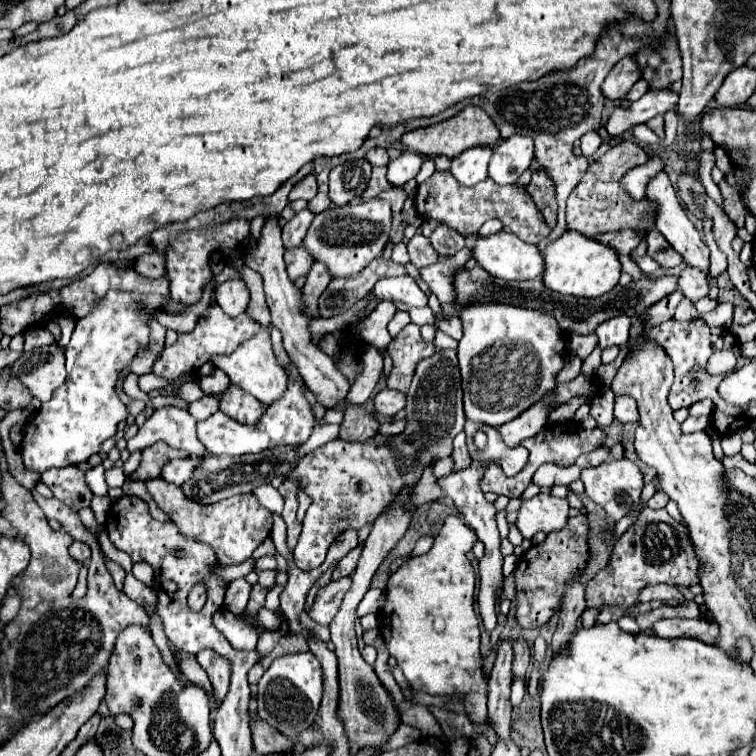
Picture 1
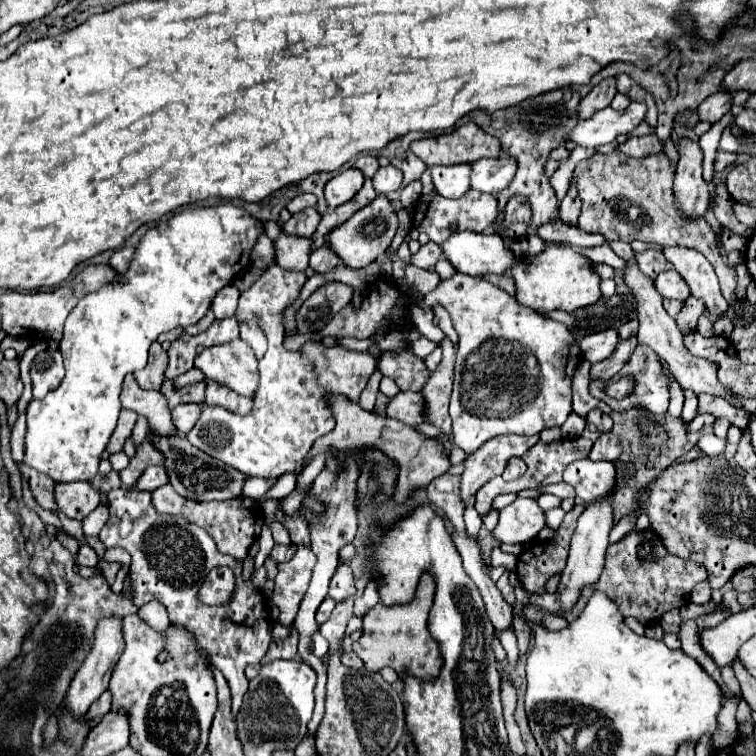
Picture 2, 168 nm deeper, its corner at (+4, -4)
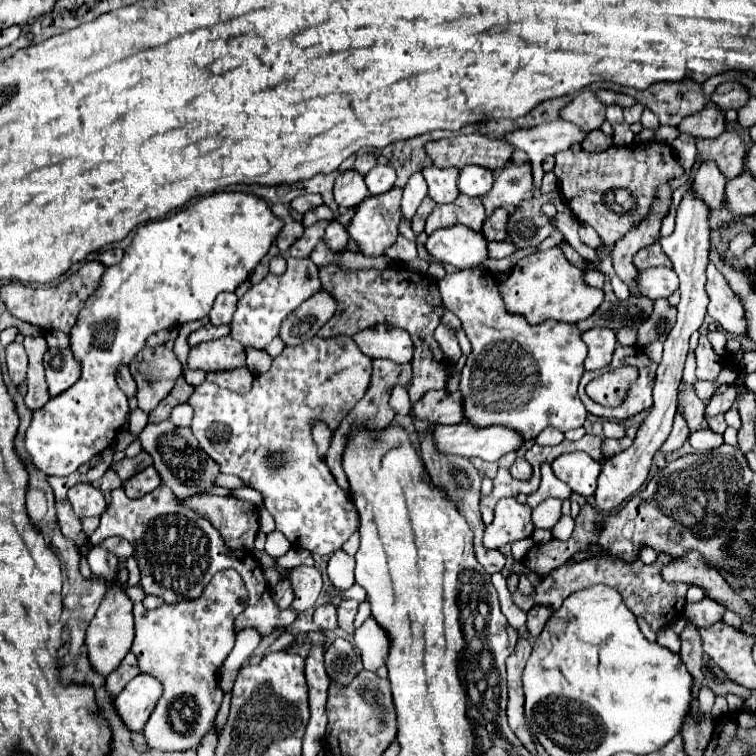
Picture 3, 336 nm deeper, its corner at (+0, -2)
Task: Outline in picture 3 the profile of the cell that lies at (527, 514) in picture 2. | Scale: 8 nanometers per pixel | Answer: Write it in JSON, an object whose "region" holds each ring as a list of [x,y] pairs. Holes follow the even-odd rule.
{"region":[[[500,499],[494,511],[494,521],[486,527],[484,547],[500,549],[506,543],[528,539],[534,533],[530,505],[512,499]]]}

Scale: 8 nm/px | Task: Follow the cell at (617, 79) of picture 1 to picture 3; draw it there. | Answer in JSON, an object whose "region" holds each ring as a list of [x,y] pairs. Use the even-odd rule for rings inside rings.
{"region":[[[584,89],[564,107],[564,111],[560,111],[560,117],[576,123],[584,131],[592,131],[600,129],[600,125],[606,121],[606,107],[600,103],[600,99],[596,99],[594,91]]]}

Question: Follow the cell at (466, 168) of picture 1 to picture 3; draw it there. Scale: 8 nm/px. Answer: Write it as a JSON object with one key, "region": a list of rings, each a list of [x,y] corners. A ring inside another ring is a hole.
{"region":[[[428,165],[422,169],[422,175],[428,183],[428,197],[432,197],[436,203],[452,203],[456,195],[460,195],[460,189],[456,187],[456,179],[460,177],[460,171],[456,171],[456,167],[440,169]]]}

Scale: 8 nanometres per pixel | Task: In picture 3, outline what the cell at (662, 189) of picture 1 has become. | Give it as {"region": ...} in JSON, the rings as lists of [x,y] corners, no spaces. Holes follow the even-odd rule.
{"region":[[[708,263],[706,269],[708,281],[706,281],[706,293],[710,297],[708,315],[728,333],[732,335],[744,335],[746,333],[746,321],[744,321],[744,309],[736,295],[732,293],[728,281],[722,277],[722,273]]]}

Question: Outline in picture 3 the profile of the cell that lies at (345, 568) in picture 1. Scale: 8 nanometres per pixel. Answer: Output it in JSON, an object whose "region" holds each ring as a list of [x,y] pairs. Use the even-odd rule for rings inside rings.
{"region":[[[344,599],[340,605],[338,605],[338,625],[340,629],[344,629],[346,633],[354,633],[354,627],[352,627],[352,621],[354,621],[354,615],[358,611],[358,601],[354,599]]]}

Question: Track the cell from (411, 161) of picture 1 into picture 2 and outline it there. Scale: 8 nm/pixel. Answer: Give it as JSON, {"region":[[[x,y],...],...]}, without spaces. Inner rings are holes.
{"region":[[[386,165],[386,167],[380,167],[374,177],[372,177],[372,183],[374,183],[374,189],[378,195],[386,195],[390,191],[396,191],[400,185],[402,185],[402,171],[396,169],[394,165]]]}

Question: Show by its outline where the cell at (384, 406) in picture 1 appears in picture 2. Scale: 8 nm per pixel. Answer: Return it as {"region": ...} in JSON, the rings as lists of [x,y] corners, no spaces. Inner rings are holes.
{"region":[[[398,393],[394,399],[390,399],[388,417],[398,419],[406,425],[420,425],[426,421],[426,411],[424,411],[424,397],[420,393]]]}

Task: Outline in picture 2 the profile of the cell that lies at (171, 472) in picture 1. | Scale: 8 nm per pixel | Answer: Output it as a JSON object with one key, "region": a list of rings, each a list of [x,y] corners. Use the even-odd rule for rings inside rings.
{"region":[[[148,467],[148,469],[142,473],[142,477],[136,481],[134,487],[136,487],[138,491],[154,491],[154,489],[166,485],[166,483],[168,483],[168,475],[164,473],[162,467]]]}

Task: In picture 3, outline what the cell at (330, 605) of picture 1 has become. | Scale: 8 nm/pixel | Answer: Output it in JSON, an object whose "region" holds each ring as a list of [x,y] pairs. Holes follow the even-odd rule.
{"region":[[[324,603],[320,607],[314,609],[314,623],[324,629],[324,631],[332,631],[338,627],[336,623],[336,607],[332,603]]]}

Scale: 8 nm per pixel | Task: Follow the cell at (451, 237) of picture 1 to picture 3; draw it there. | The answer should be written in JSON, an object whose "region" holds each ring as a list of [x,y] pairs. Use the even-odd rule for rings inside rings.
{"region":[[[398,235],[396,243],[386,251],[386,255],[388,255],[390,259],[400,259],[400,261],[412,261],[412,259],[418,259],[416,243],[408,241],[404,235]]]}

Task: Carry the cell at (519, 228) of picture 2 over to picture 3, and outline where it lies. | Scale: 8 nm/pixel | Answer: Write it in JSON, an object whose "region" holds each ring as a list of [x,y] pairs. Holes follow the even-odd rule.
{"region":[[[496,209],[492,217],[488,217],[484,221],[484,227],[482,227],[482,233],[488,241],[504,241],[508,235],[506,235],[506,225],[508,225],[508,209]]]}

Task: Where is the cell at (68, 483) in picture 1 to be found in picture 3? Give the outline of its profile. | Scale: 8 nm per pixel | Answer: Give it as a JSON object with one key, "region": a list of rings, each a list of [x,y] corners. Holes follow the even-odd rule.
{"region":[[[80,483],[70,487],[68,491],[68,501],[72,503],[74,513],[84,519],[84,517],[100,517],[106,509],[104,495],[100,489],[96,489],[90,483]]]}

